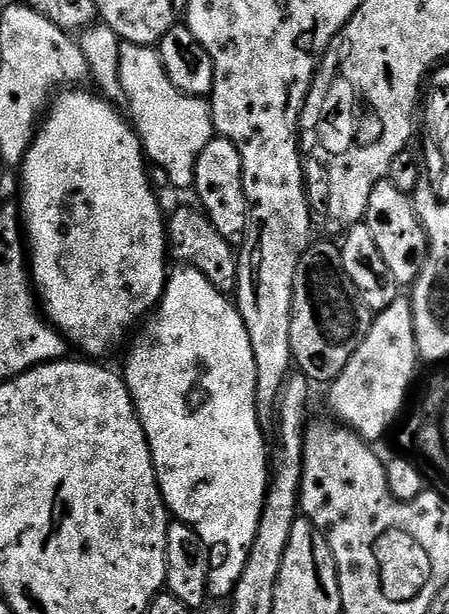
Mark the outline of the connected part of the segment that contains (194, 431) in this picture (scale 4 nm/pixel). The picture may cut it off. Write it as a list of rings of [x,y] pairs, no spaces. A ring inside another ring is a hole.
[[[176,266],[168,273],[168,282],[164,285],[164,295],[160,297],[159,304],[147,317],[146,323],[139,329],[140,337],[132,344],[128,352],[128,361],[124,364],[122,375],[128,392],[132,396],[132,403],[136,406],[136,412],[140,416],[140,424],[150,446],[150,454],[154,462],[154,470],[158,478],[160,493],[164,499],[169,513],[179,523],[189,524],[198,534],[200,543],[206,549],[206,563],[208,566],[208,595],[231,597],[236,588],[238,578],[246,566],[248,551],[252,549],[254,538],[258,534],[258,522],[264,509],[264,498],[268,495],[270,483],[270,448],[264,445],[264,432],[260,429],[262,417],[256,406],[256,383],[258,382],[258,370],[254,366],[254,346],[250,346],[250,334],[242,322],[242,314],[235,303],[225,293],[220,292],[196,268]]]

